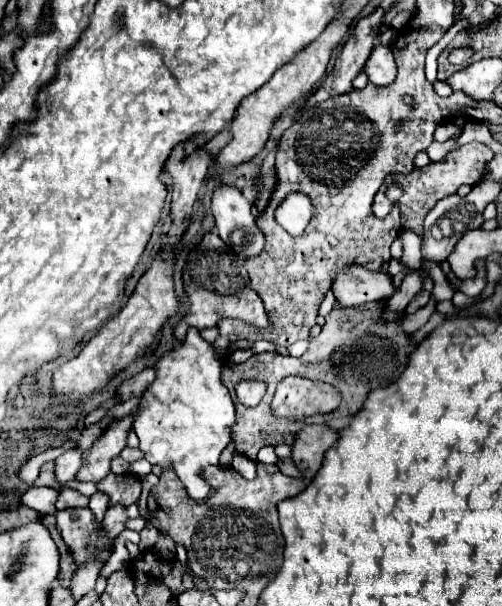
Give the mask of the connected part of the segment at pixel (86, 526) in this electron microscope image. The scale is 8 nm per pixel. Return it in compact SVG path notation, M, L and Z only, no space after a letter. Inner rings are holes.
M71 507L55 513L57 527L61 531L63 541L71 547L77 565L85 563L93 553L103 559L111 555L109 551L101 551L101 543L109 543L109 539L99 539L99 525L87 507Z

